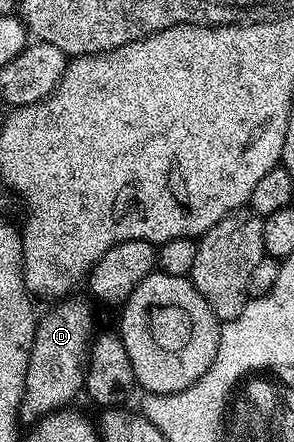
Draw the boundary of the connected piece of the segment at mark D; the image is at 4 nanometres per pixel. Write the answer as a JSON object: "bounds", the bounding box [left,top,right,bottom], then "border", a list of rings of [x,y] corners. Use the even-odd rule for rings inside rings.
{"bounds":[19,298,93,424],"border":[[[66,298],[58,302],[37,321],[37,332],[31,345],[31,357],[25,378],[25,396],[21,399],[19,419],[22,424],[38,423],[46,415],[70,406],[85,385],[83,368],[87,363],[87,352],[91,346],[93,311],[81,299]]]}

